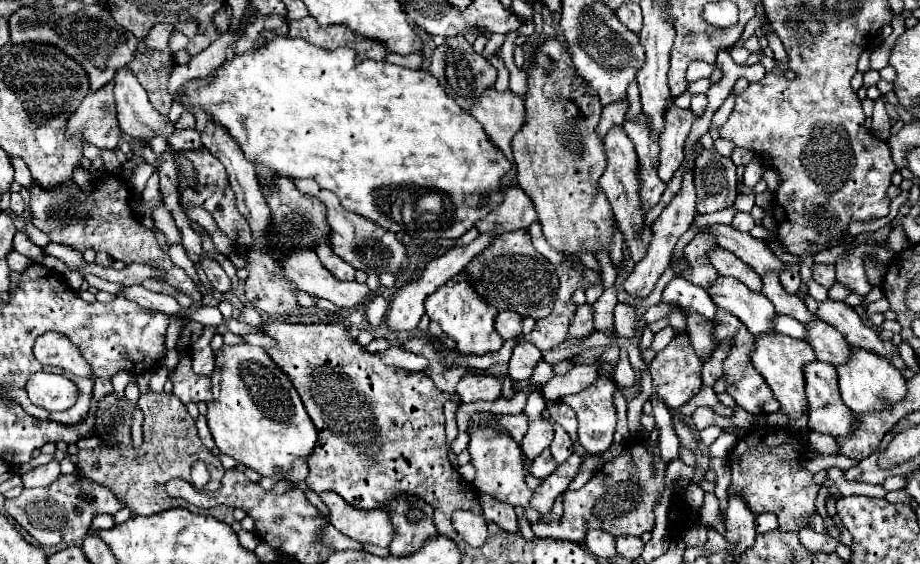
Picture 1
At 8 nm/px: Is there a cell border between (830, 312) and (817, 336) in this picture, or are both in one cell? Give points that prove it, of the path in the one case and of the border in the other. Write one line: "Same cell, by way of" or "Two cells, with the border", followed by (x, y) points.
Two cells, with the border (815, 318), (825, 321), (827, 324), (830, 324), (832, 325), (832, 327), (835, 327), (844, 336), (844, 339), (846, 339), (846, 341), (850, 345)

